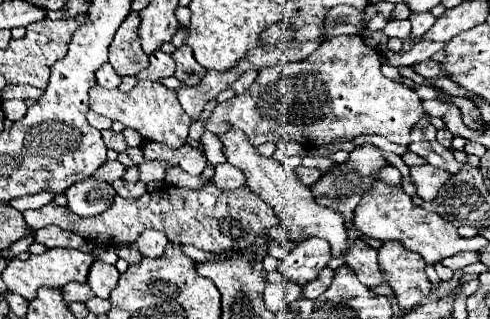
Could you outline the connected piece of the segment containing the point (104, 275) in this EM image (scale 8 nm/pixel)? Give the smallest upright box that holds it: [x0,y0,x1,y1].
[88,261,120,299]

